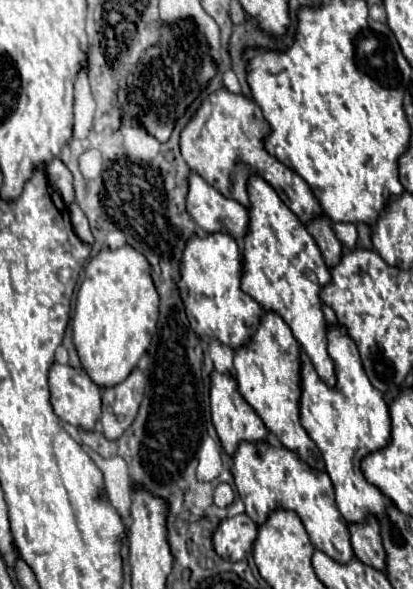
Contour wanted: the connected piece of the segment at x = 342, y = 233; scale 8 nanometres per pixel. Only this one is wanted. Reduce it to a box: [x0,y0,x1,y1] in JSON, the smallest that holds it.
[333,223,357,251]

